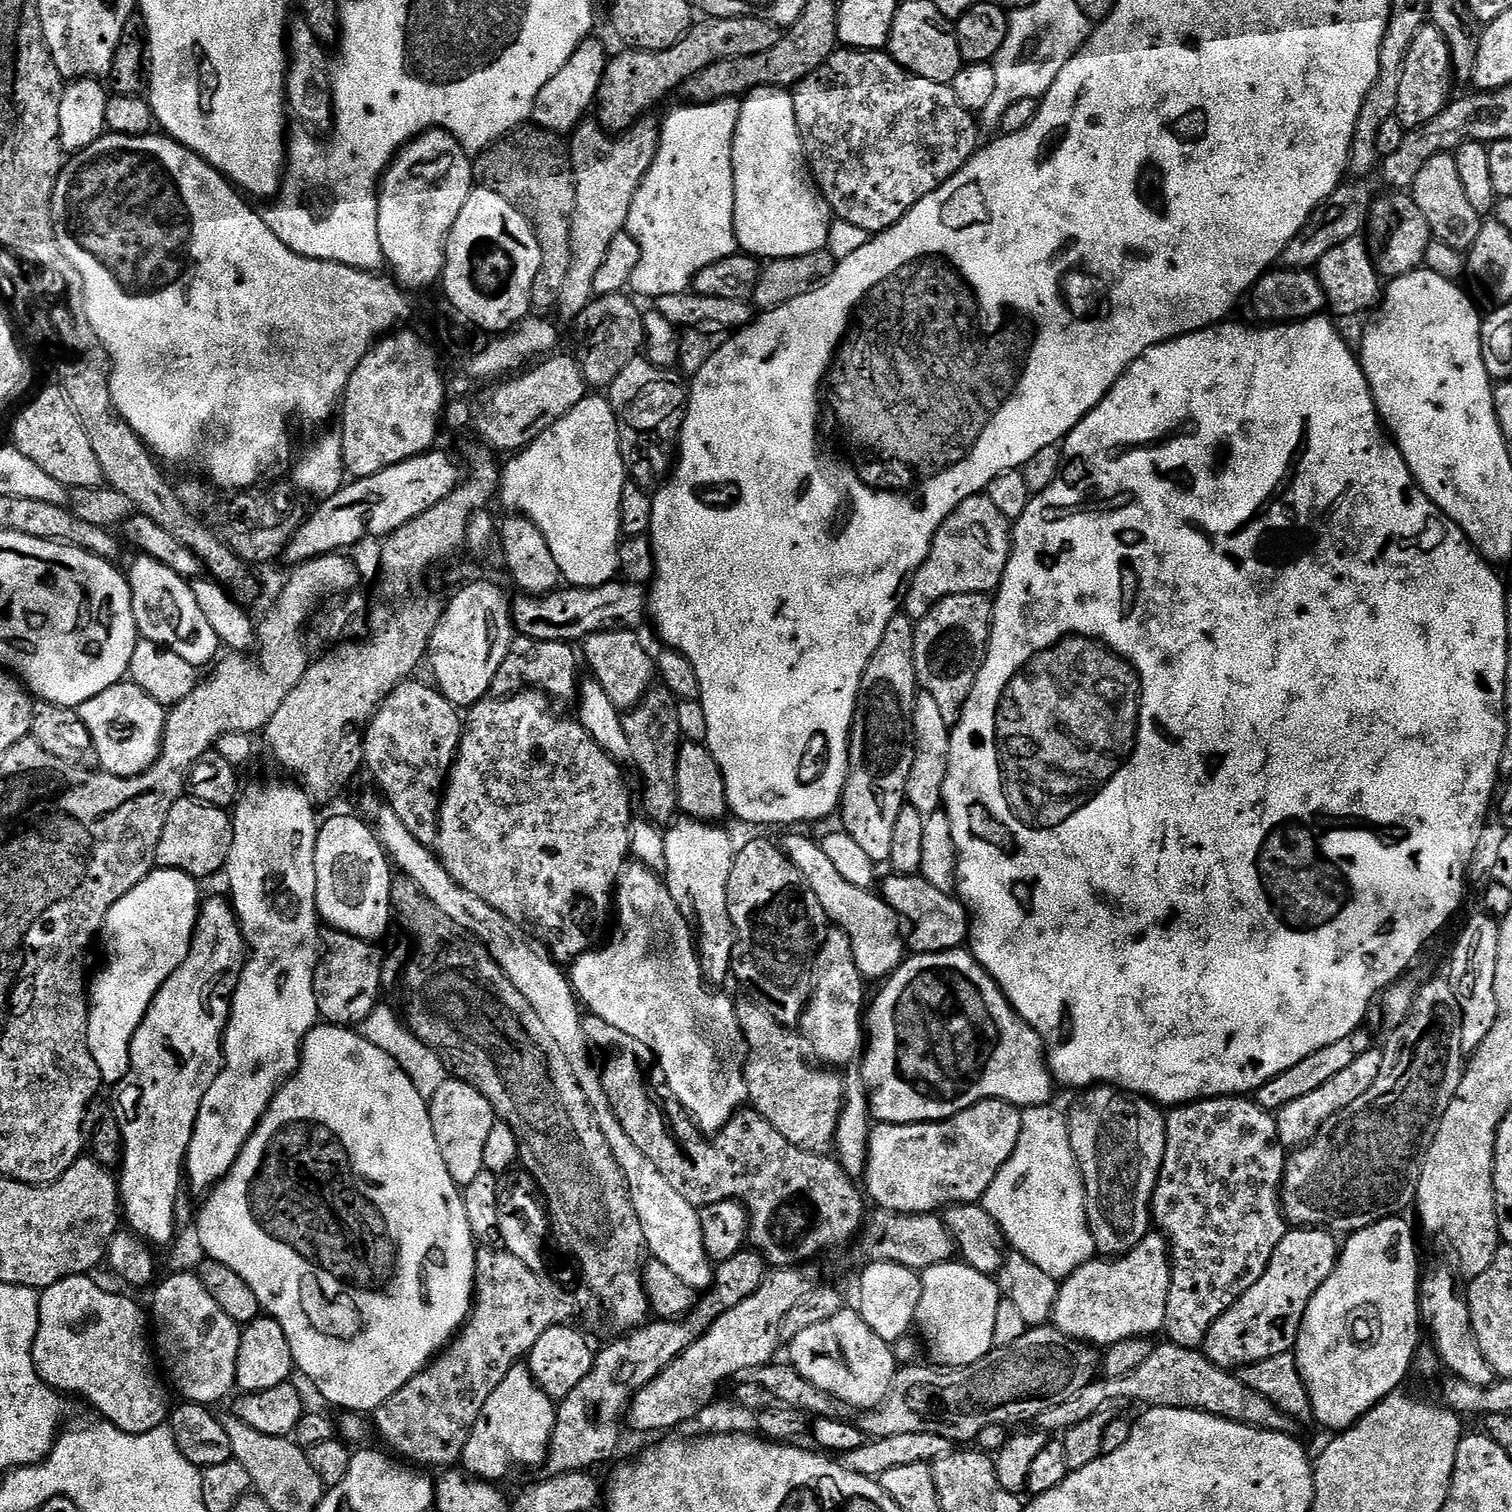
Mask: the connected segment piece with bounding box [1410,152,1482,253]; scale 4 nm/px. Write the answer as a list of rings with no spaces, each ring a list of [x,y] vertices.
[[[1439,152],[1437,156],[1430,158],[1430,162],[1426,162],[1422,170],[1418,170],[1418,178],[1414,178],[1410,195],[1418,210],[1422,210],[1435,239],[1462,253],[1467,253],[1474,246],[1480,233],[1482,213],[1474,210],[1474,206],[1470,206],[1466,199],[1462,178],[1458,178],[1455,155]]]

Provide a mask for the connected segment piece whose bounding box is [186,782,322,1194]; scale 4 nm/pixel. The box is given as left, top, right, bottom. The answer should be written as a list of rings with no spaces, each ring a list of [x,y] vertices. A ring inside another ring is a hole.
[[[288,782],[292,784],[260,784],[257,788],[243,789],[238,803],[234,808],[234,819],[232,829],[234,829],[234,842],[230,846],[226,873],[228,872],[228,888],[232,891],[230,903],[232,909],[236,911],[236,921],[240,923],[240,932],[244,936],[244,942],[247,948],[247,956],[244,962],[244,968],[240,972],[240,981],[232,995],[232,1009],[228,1015],[228,1025],[224,1031],[224,1067],[221,1068],[218,1078],[206,1090],[202,1098],[202,1106],[198,1110],[196,1125],[190,1138],[188,1155],[186,1157],[186,1180],[192,1183],[192,1188],[199,1194],[207,1193],[215,1188],[216,1184],[234,1166],[242,1146],[254,1134],[258,1122],[266,1114],[270,1102],[275,1098],[277,1090],[296,1073],[296,1068],[300,1064],[300,1049],[304,1047],[304,1039],[310,1034],[310,1030],[316,1027],[320,1011],[318,1002],[314,994],[314,974],[316,973],[316,961],[322,955],[322,936],[320,940],[319,928],[322,928],[322,921],[316,910],[316,867],[314,866],[314,854],[316,853],[316,833],[318,831],[318,819],[316,820],[317,809],[314,807],[314,801],[299,783]]]

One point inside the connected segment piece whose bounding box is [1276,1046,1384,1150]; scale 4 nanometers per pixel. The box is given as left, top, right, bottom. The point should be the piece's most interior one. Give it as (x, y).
(1298, 1124)

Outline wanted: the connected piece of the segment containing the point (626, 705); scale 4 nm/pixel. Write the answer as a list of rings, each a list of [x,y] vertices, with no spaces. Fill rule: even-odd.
[[[614,630],[589,636],[582,644],[582,660],[586,668],[588,663],[587,671],[600,683],[602,690],[606,690],[610,702],[614,702],[614,706],[624,714],[644,701],[644,695],[653,687],[656,676],[653,653],[644,649],[638,637],[636,632]]]

